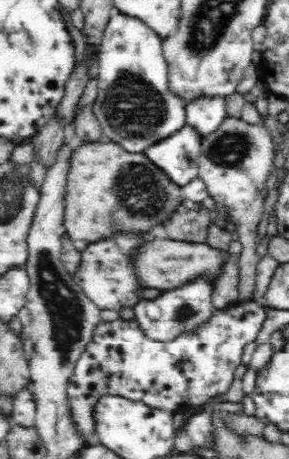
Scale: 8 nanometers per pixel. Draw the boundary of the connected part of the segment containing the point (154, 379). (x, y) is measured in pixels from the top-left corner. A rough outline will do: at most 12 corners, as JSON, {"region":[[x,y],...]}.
{"region":[[258,301],[151,341],[102,322],[69,404],[95,442],[103,394],[183,411],[225,394],[266,319]]}

